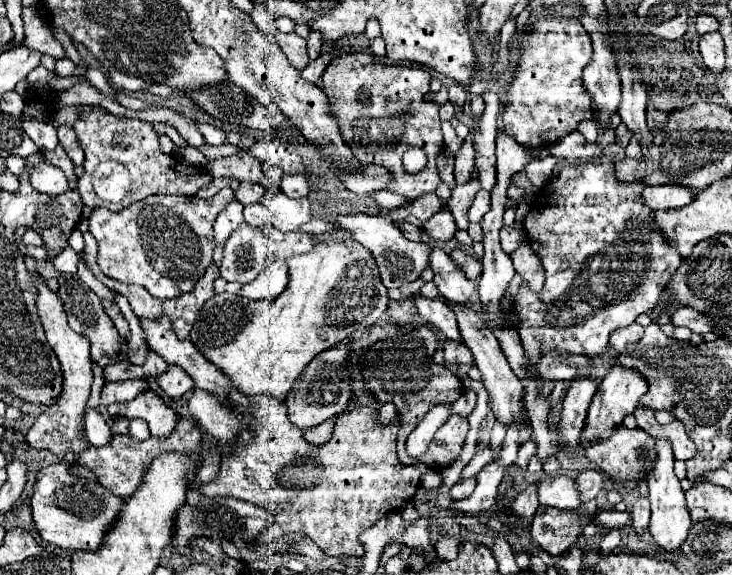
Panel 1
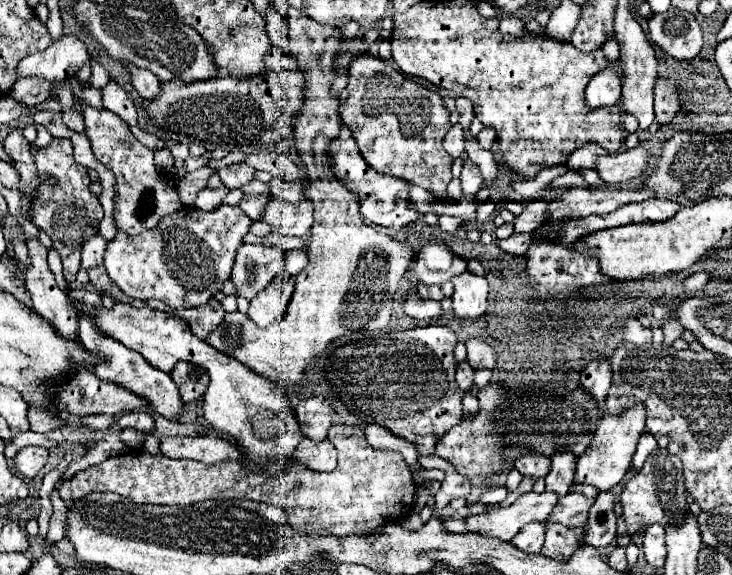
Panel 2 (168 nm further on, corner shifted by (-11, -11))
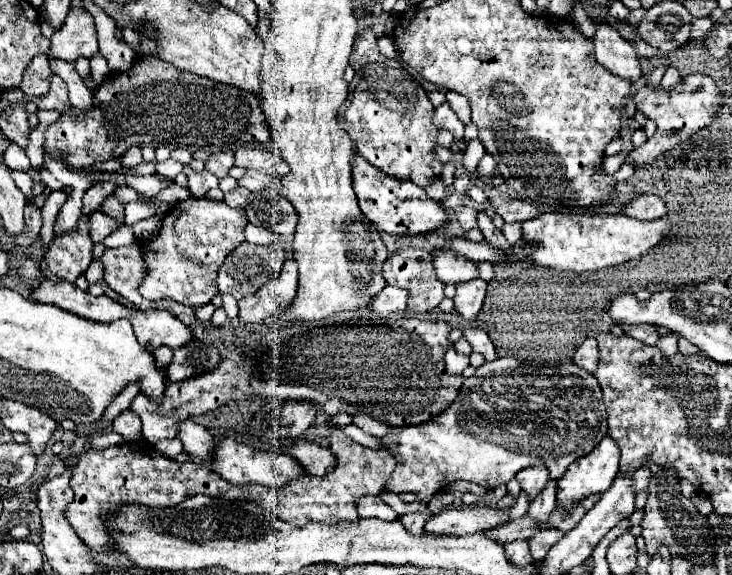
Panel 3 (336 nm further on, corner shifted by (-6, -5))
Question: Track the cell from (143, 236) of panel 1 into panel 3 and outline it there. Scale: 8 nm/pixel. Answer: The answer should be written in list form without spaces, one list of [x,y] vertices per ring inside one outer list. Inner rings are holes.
[[[188,198],[176,202],[162,218],[162,226],[154,238],[142,248],[146,276],[140,282],[140,294],[148,300],[174,300],[192,308],[208,304],[216,294],[216,272],[224,258],[244,242],[244,226],[248,224],[244,208],[230,208],[224,200]]]

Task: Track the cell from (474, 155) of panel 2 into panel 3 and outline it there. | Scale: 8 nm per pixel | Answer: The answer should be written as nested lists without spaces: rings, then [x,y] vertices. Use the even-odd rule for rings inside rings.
[[[448,103],[440,104],[440,106],[435,109],[432,122],[434,122],[438,128],[450,130],[456,140],[464,140],[465,125],[462,124],[458,116],[456,116],[454,110],[448,106]]]

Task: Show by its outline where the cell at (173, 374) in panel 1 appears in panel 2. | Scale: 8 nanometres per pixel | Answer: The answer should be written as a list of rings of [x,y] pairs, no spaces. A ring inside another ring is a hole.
[[[179,362],[169,376],[175,380],[183,402],[193,402],[207,390],[207,372],[203,372],[203,368],[195,368],[195,364]]]

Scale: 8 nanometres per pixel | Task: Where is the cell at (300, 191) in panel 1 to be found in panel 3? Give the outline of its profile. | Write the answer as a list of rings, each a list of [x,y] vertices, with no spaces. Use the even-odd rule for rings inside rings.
[[[248,170],[240,180],[238,180],[240,186],[256,192],[256,190],[266,190],[266,188],[274,188],[276,192],[282,190],[282,182],[280,178],[270,178],[270,174],[266,172],[258,172],[258,170]]]

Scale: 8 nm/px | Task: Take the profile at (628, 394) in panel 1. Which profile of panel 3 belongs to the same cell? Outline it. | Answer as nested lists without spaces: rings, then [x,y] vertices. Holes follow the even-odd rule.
[[[606,434],[590,454],[582,456],[574,464],[570,464],[570,468],[558,480],[558,506],[570,506],[570,502],[574,502],[574,500],[580,502],[582,498],[586,498],[590,494],[602,494],[604,490],[608,490],[608,486],[618,476],[618,458],[620,458],[618,444],[614,438],[610,438],[610,434]]]

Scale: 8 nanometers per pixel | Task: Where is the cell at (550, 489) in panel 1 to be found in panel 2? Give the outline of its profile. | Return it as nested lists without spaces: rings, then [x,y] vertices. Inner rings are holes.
[[[555,492],[521,494],[515,504],[491,512],[465,518],[465,530],[499,540],[513,540],[513,536],[529,522],[545,522],[555,508],[559,496]]]

